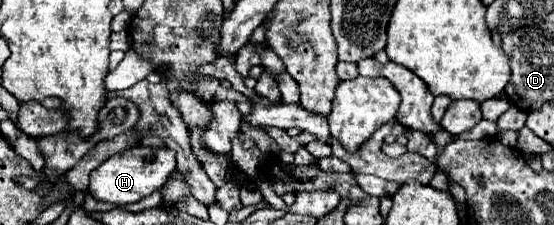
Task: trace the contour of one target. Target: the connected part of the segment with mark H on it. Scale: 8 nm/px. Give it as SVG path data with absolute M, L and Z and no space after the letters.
M138 145L138 147L124 151L122 155L114 155L110 159L106 159L98 169L94 169L90 175L88 191L94 199L106 201L106 203L116 203L116 205L136 203L136 201L148 197L150 193L154 193L156 189L160 189L172 175L174 167L176 167L174 151L166 149L164 145L154 147L154 149Z

